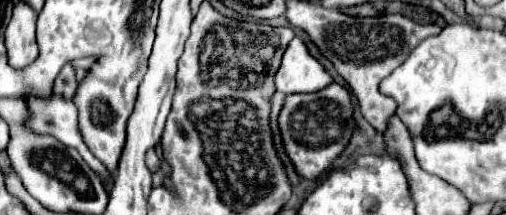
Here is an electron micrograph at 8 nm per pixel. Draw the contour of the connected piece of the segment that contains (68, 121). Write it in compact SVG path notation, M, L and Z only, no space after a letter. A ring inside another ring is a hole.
M28 106L34 110L34 118L30 120L30 128L36 132L46 132L56 136L62 144L72 146L80 152L80 156L86 160L86 164L100 174L102 178L112 178L112 174L102 168L102 164L88 152L88 147L80 130L78 130L78 112L76 106Z

